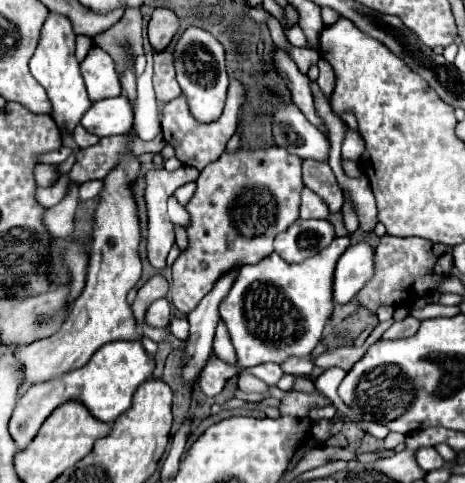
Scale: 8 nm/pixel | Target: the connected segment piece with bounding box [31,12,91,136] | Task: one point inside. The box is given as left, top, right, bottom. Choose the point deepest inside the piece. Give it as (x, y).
(54, 66)

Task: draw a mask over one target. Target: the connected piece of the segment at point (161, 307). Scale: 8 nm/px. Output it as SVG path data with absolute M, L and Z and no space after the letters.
M165 298L161 300L155 300L149 308L147 308L147 314L145 314L145 322L153 328L165 328L169 324L169 316L171 316L171 310L169 310L169 302Z

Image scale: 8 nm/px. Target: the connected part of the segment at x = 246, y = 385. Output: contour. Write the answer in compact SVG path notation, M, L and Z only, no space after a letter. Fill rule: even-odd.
M243 372L243 374L239 374L239 388L243 390L243 392L267 392L267 384L263 382L263 380L259 380L259 378L255 378L253 374L249 374L249 372Z

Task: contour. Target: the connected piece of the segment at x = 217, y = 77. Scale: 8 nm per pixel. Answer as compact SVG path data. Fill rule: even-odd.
M195 26L187 28L175 46L175 70L177 70L177 82L183 94L187 96L189 110L195 116L195 120L201 124L211 124L213 120L219 120L229 88L223 46L205 30Z

